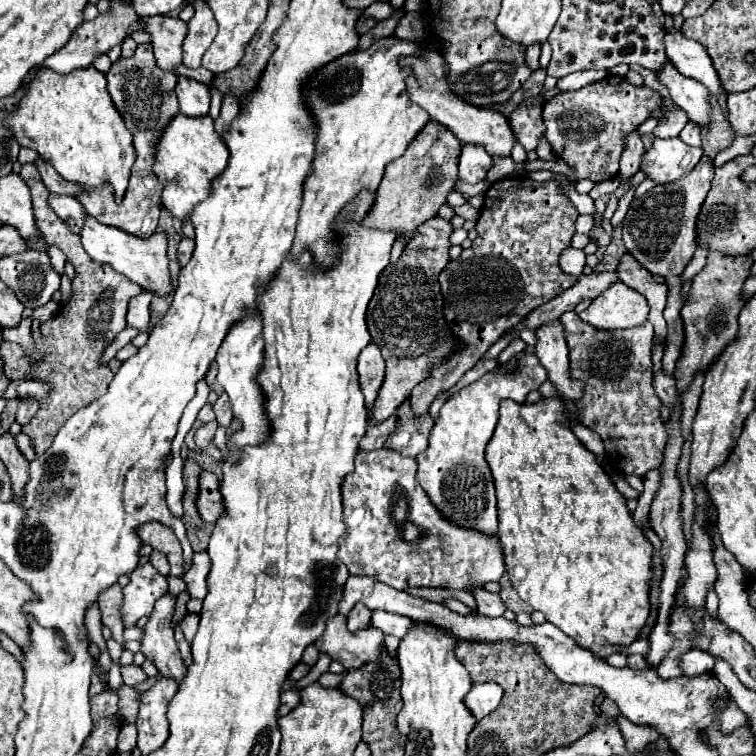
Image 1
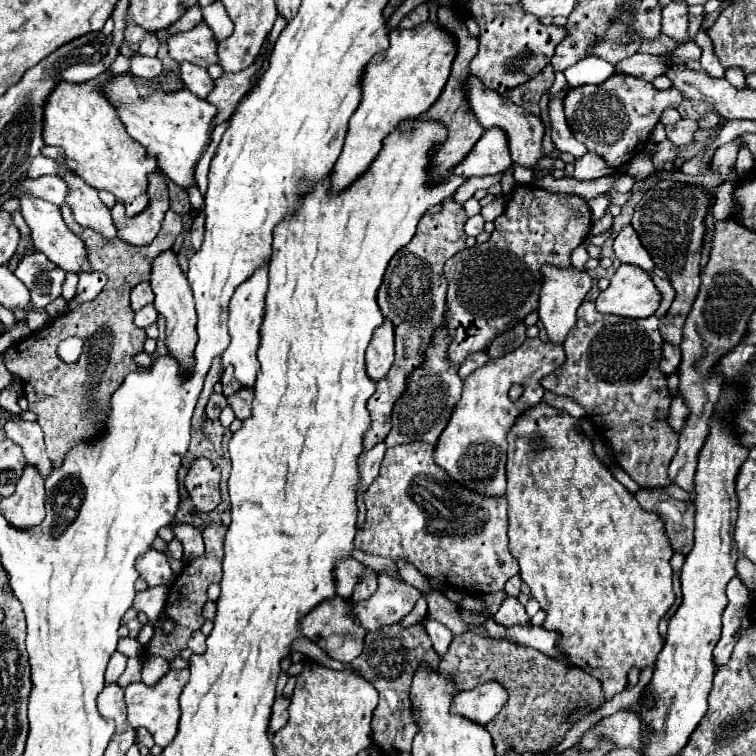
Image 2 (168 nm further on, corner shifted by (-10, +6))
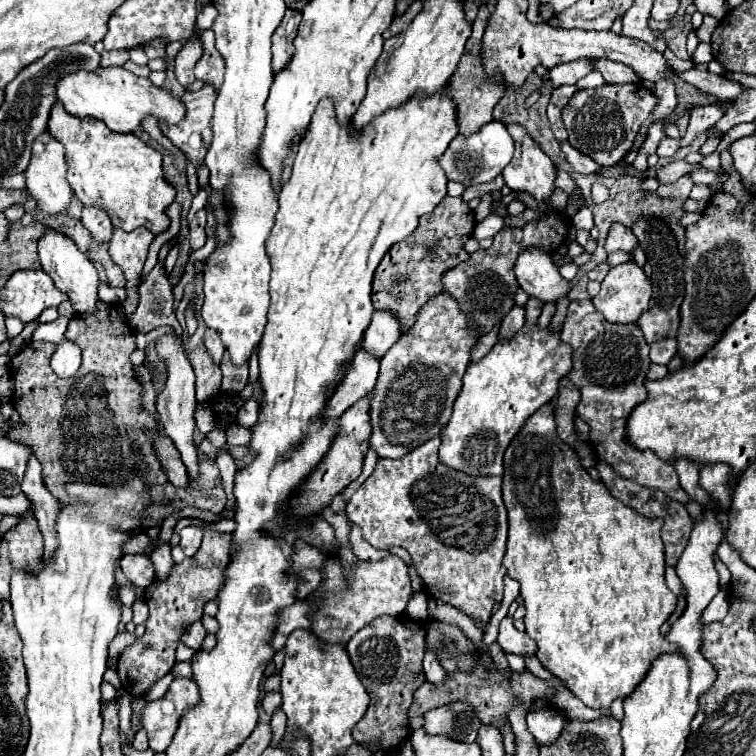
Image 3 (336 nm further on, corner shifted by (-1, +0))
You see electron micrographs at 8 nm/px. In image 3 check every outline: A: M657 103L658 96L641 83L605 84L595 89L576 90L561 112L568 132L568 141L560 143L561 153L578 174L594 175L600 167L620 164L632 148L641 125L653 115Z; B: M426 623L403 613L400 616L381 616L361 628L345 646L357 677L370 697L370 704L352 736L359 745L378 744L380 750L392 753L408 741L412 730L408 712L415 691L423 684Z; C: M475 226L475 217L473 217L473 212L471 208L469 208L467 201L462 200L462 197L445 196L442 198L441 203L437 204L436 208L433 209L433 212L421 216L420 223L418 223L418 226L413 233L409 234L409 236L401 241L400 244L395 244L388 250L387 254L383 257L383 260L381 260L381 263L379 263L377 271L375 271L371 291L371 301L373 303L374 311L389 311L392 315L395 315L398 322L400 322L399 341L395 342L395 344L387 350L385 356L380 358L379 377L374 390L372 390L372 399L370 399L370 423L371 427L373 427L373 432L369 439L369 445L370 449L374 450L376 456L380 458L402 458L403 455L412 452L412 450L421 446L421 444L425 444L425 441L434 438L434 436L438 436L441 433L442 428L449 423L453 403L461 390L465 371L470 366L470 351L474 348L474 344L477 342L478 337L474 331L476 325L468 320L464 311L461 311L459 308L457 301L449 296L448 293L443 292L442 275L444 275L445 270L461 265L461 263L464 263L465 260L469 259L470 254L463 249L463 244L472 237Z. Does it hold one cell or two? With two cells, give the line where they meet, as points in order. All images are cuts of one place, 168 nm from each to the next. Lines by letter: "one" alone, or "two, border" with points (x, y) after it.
A: two, border (568, 140), (577, 150), (588, 155), (599, 167)
B: one
C: two, border (442, 291), (431, 297), (424, 304), (417, 312), (414, 323), (400, 336)

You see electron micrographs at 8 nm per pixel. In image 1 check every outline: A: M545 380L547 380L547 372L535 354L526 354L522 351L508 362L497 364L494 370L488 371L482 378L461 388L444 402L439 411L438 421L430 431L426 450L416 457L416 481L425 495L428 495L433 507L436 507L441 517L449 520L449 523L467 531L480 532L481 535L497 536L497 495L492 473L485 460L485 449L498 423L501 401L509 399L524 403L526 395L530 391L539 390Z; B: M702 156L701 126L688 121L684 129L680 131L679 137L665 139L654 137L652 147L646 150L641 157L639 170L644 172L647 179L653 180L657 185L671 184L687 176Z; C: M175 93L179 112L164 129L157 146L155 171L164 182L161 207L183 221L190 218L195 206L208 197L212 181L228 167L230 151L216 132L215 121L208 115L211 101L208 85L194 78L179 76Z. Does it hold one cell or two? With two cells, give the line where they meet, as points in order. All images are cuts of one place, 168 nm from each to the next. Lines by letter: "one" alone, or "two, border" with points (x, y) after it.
A: one
B: two, border (679, 136), (685, 143), (700, 147)
C: two, border (179, 111), (193, 118), (207, 115)

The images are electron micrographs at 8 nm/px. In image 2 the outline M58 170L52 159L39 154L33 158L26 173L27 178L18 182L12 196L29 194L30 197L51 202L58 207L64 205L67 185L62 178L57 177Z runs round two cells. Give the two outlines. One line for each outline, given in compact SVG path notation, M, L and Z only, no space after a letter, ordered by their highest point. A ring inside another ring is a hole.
M39 154L36 158L33 158L26 175L27 177L35 179L42 175L57 175L58 170L57 164L52 159Z
M42 175L35 179L27 177L20 180L16 190L12 192L12 196L29 194L30 197L51 202L59 207L65 204L66 193L67 185L62 178L57 177L57 175Z

